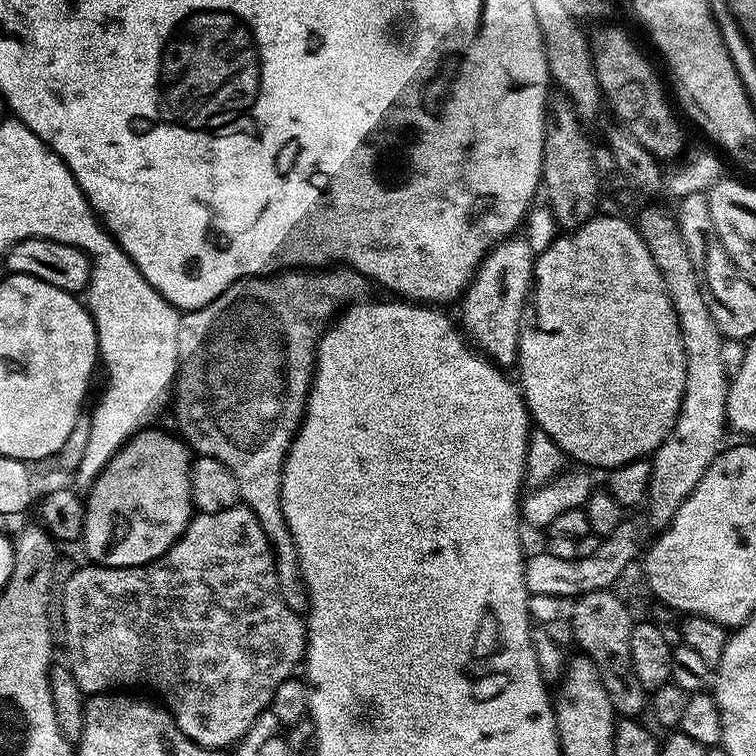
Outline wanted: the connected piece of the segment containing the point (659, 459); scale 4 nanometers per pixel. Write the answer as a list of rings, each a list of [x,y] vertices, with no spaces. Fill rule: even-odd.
[[[644,208],[634,219],[634,227],[646,242],[650,258],[654,258],[654,266],[658,266],[664,279],[668,297],[678,318],[686,362],[686,382],[680,413],[670,434],[666,434],[651,457],[652,473],[646,509],[649,522],[656,530],[663,530],[668,527],[674,514],[678,514],[678,506],[686,502],[694,486],[702,482],[702,474],[706,474],[714,458],[718,458],[726,447],[724,432],[728,422],[726,398],[730,377],[722,362],[722,346],[726,338],[710,314],[700,273],[690,258],[690,250],[686,250],[686,242],[675,215],[664,208]]]

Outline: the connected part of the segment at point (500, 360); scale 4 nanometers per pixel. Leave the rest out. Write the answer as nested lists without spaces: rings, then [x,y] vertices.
[[[509,238],[496,244],[476,267],[476,273],[465,288],[459,305],[464,315],[462,328],[467,339],[493,364],[505,370],[516,364],[520,324],[524,321],[524,310],[530,303],[536,258],[537,253],[530,250],[530,242],[526,239]]]

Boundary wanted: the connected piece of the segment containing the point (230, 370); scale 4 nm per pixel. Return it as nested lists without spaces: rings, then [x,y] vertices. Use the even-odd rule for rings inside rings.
[[[332,266],[327,270],[285,270],[253,276],[237,280],[206,307],[183,313],[178,326],[174,408],[176,404],[179,435],[196,456],[209,456],[222,462],[222,466],[238,478],[243,507],[255,514],[272,544],[282,602],[301,614],[308,611],[308,588],[300,573],[296,543],[282,514],[280,487],[284,460],[292,439],[300,429],[300,421],[304,419],[304,409],[308,407],[308,392],[312,388],[312,373],[316,367],[316,345],[337,313],[369,295],[368,287],[368,277],[347,266]]]

